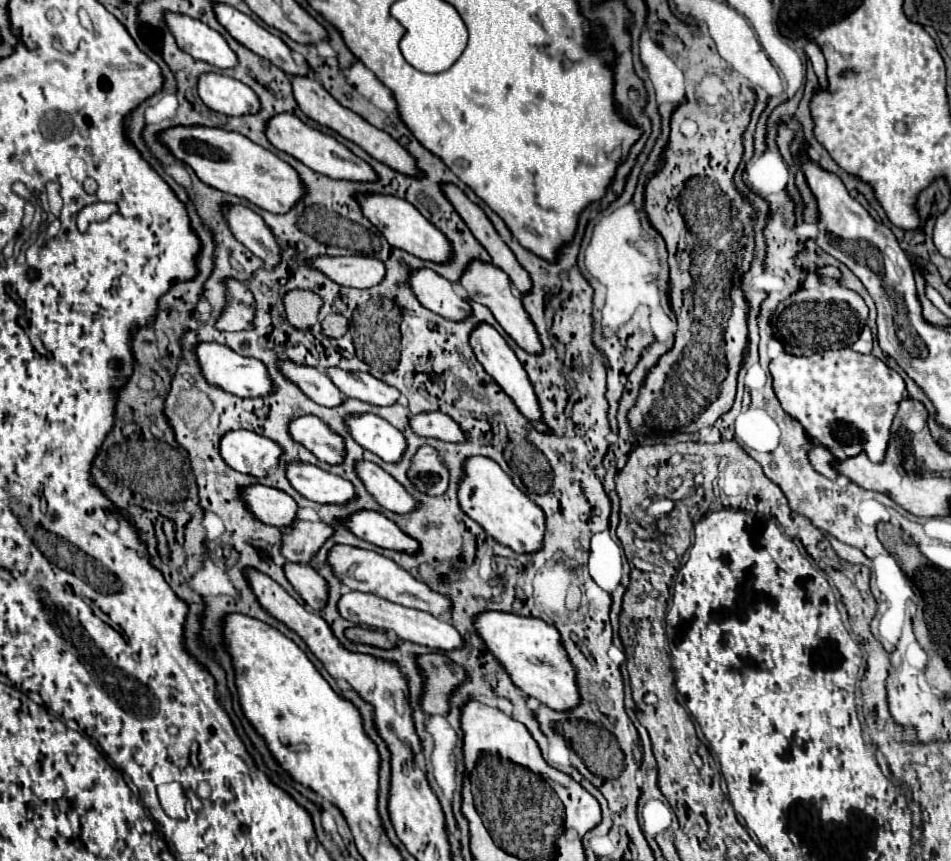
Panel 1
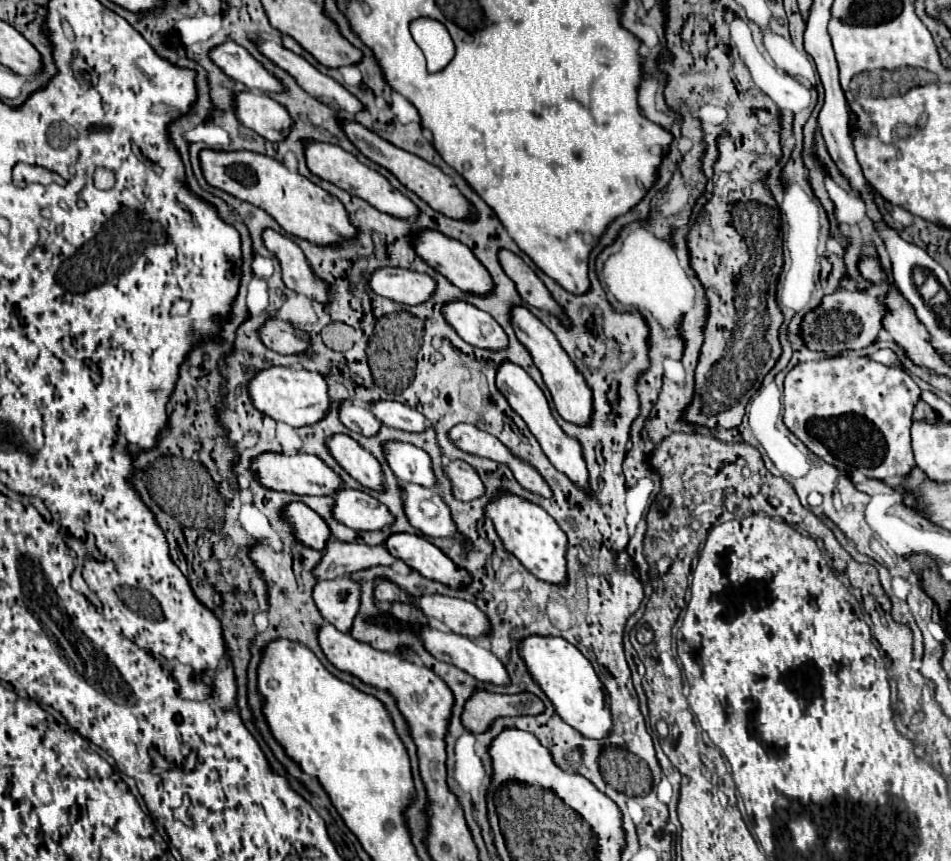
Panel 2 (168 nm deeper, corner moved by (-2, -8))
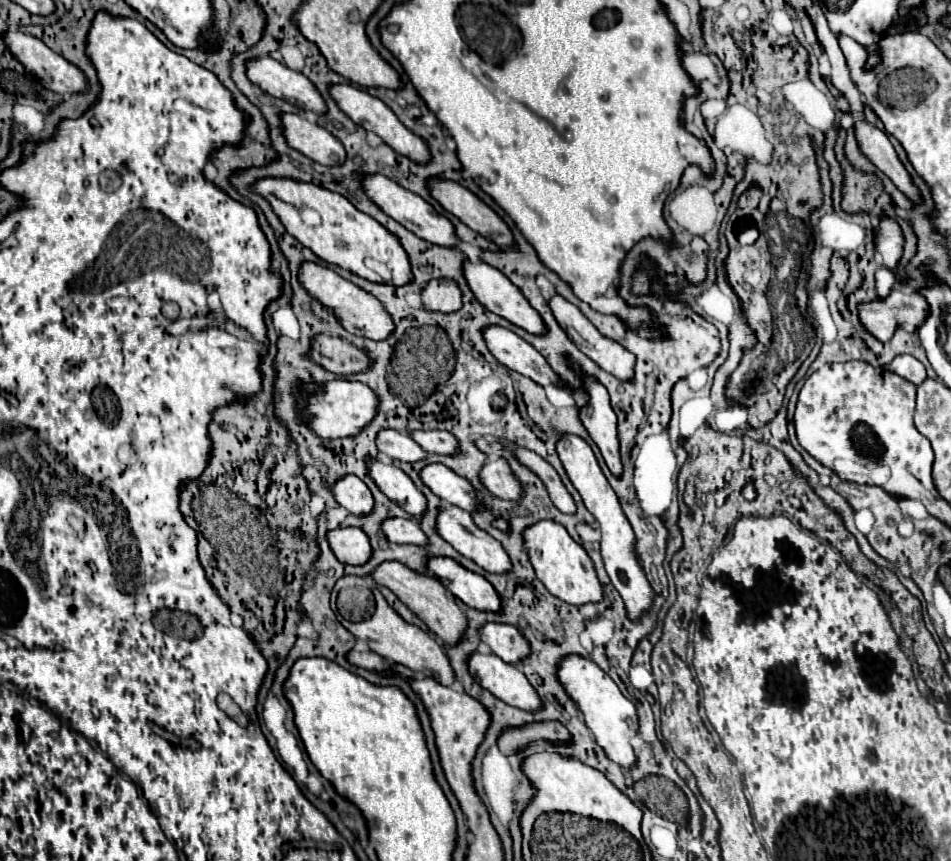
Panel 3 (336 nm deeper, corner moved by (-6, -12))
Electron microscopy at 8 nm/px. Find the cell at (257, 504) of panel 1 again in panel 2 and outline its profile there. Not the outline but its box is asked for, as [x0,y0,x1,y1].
[281,502,329,550]

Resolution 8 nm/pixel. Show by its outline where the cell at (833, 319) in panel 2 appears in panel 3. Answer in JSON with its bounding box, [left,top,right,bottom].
[861,284,929,342]

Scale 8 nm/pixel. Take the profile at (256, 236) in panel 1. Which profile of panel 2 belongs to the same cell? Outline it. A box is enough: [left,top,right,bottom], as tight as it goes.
[263,228,327,302]

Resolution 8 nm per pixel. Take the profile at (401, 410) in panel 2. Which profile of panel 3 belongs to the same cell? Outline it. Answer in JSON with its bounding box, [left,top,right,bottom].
[411,430,461,456]

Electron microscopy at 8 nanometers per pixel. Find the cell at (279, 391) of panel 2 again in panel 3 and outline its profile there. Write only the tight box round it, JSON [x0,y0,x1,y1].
[303,380,379,440]

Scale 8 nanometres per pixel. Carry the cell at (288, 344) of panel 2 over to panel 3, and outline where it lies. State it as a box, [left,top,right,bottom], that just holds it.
[311,334,373,376]

